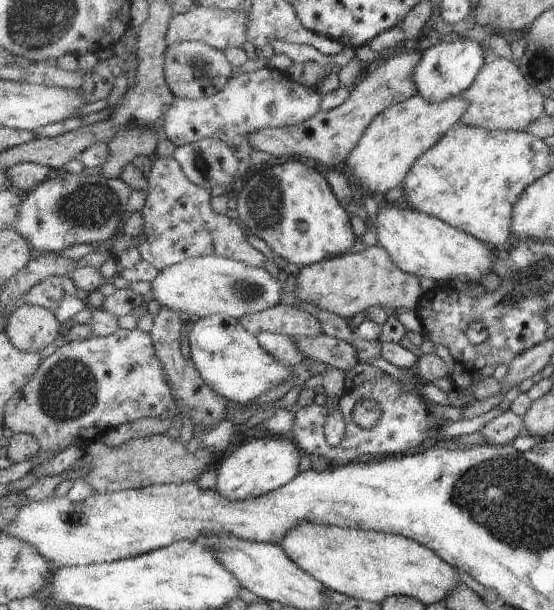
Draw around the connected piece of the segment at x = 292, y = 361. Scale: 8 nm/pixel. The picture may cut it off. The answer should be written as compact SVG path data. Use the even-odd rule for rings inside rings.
M263 331L257 335L257 339L260 340L261 347L264 347L269 355L273 355L273 359L287 367L298 367L305 359L297 343L293 341L293 336Z

